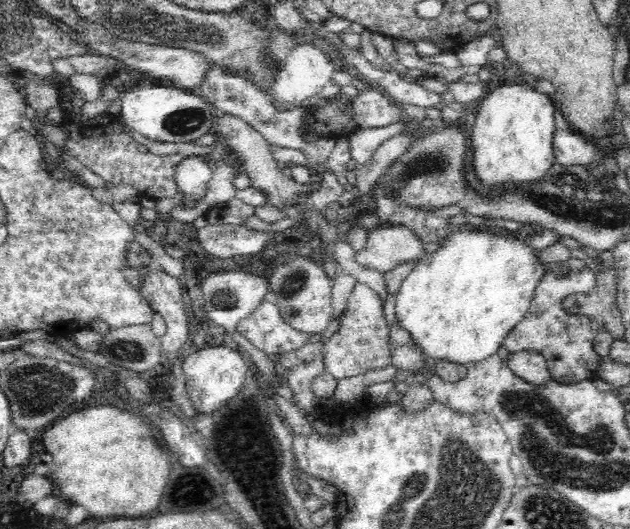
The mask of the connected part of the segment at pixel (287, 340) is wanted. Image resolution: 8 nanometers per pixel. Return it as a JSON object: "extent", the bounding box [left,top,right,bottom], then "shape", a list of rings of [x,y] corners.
{"extent":[235,297,314,356],"shape":[[[265,297],[251,315],[241,320],[235,333],[243,335],[267,356],[297,350],[314,335],[311,331],[293,327],[279,310],[279,305]]]}

